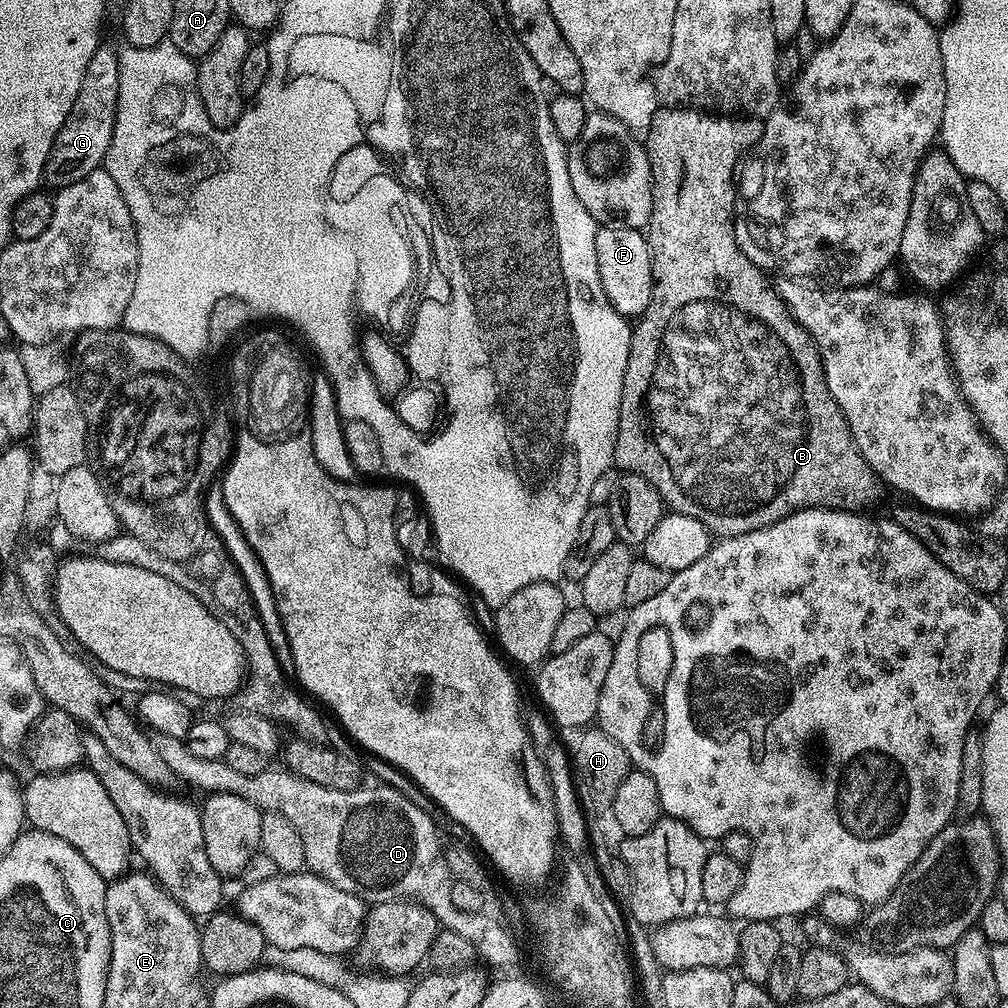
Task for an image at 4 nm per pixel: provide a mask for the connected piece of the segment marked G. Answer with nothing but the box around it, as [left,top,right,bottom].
[43,46,118,190]

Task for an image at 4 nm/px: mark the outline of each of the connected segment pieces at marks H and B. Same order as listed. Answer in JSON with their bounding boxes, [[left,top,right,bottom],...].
[[563,726,630,865],[614,106,882,538]]

